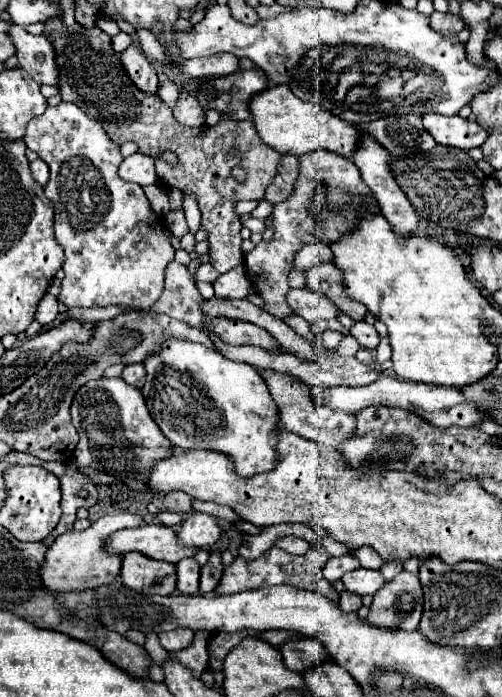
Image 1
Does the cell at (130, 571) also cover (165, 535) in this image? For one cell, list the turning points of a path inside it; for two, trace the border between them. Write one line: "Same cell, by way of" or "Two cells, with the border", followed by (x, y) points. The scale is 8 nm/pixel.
Two cells, with the border (123, 556), (136, 552), (147, 558), (175, 565)

